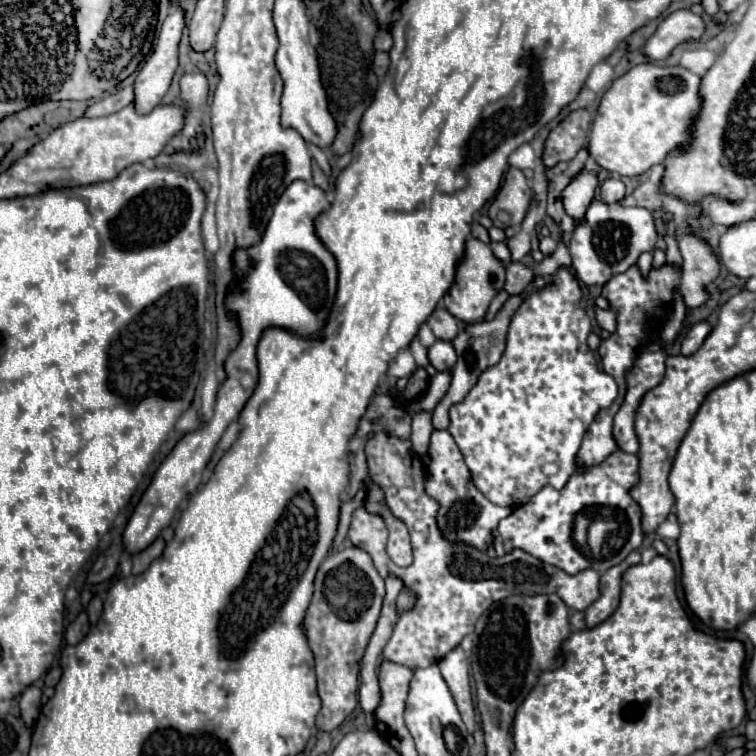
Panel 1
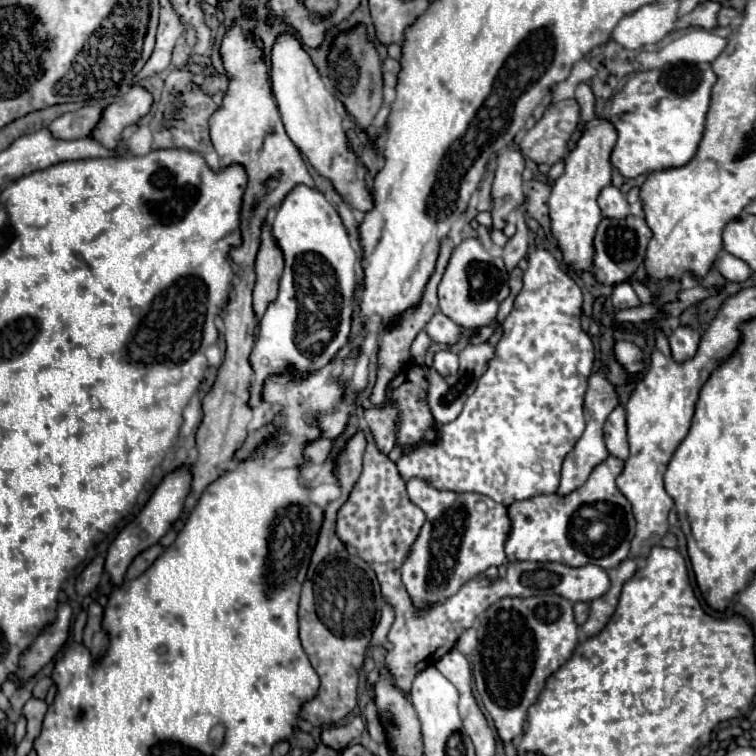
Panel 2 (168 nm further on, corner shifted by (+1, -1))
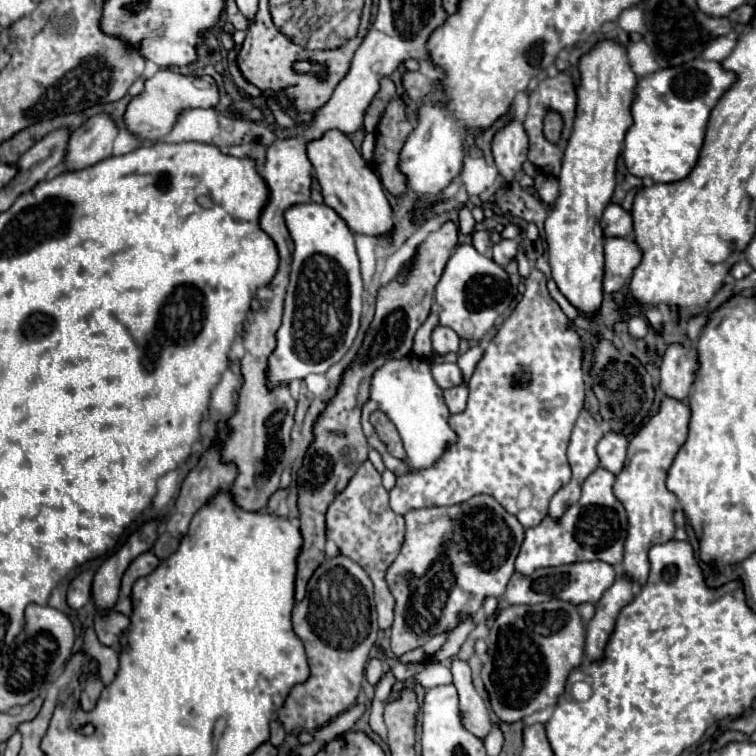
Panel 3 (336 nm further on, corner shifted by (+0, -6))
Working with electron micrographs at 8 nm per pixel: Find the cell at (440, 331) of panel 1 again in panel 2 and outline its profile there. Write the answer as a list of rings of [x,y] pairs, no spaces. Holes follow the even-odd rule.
[[[435,313],[431,317],[431,321],[425,325],[425,331],[435,343],[453,345],[453,343],[457,343],[463,329],[459,325],[455,325],[451,319],[447,319],[443,313]]]

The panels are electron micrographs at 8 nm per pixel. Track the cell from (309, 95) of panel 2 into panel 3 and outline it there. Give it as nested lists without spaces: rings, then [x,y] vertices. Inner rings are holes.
[[[326,130],[320,138],[306,144],[306,152],[320,182],[324,204],[336,210],[336,214],[350,226],[352,232],[380,236],[392,228],[392,210],[378,176],[372,168],[368,168],[366,160],[344,132]]]

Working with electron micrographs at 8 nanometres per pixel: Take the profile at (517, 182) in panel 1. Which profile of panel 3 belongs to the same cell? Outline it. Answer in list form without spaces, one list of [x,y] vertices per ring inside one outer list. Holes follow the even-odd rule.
[[[512,120],[504,130],[494,136],[492,154],[498,172],[506,184],[510,184],[522,170],[528,152],[528,136],[518,120]]]

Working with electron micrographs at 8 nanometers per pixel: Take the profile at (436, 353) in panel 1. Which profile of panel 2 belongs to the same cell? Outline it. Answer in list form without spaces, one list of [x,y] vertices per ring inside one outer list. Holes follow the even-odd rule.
[[[439,351],[433,359],[433,367],[437,369],[439,375],[455,375],[457,371],[457,355],[451,351]]]

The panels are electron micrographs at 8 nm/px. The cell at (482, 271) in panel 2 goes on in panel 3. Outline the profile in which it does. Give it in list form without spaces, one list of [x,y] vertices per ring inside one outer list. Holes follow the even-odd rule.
[[[472,244],[456,246],[434,292],[440,324],[452,328],[460,338],[474,342],[480,342],[494,328],[494,322],[508,310],[514,298],[506,270],[498,266],[490,256],[480,254]]]

